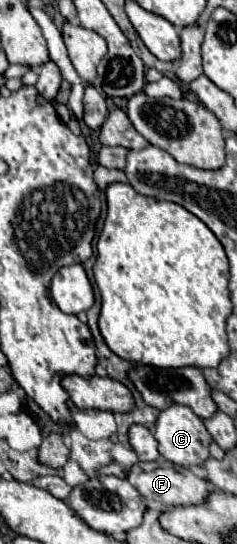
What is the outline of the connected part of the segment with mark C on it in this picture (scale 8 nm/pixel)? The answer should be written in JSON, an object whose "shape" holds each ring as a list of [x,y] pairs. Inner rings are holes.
{"shape":[[[171,404],[159,412],[155,422],[159,452],[173,464],[199,464],[209,456],[209,432],[195,412],[183,404]]]}

